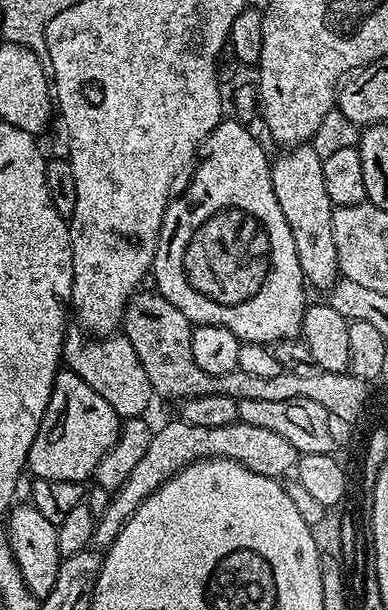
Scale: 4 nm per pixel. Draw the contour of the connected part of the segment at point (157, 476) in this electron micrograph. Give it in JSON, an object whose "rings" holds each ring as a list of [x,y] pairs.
{"rings":[[[181,419],[170,421],[167,425],[158,425],[154,430],[152,444],[148,451],[140,458],[138,464],[124,479],[124,483],[110,494],[108,507],[104,507],[104,515],[96,518],[93,535],[90,539],[91,546],[98,551],[109,549],[110,545],[120,535],[124,523],[152,495],[165,481],[175,477],[181,469],[187,469],[197,461],[211,461],[213,457],[228,459],[256,471],[258,475],[282,479],[286,472],[297,466],[299,451],[288,443],[288,439],[276,435],[276,431],[268,431],[265,427],[252,427],[252,423],[233,421],[228,427],[196,427],[196,423],[188,423]]]}

